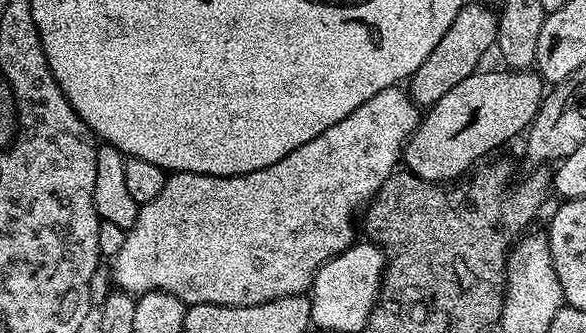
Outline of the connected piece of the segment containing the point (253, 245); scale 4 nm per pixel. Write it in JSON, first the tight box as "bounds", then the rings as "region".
{"bounds":[113,86,420,306],"region":[[[390,86],[381,92],[377,92],[377,96],[365,100],[365,104],[361,104],[361,108],[349,112],[349,116],[345,116],[345,120],[337,120],[337,124],[333,124],[333,128],[325,128],[325,132],[321,132],[321,136],[309,140],[309,144],[301,144],[301,148],[289,152],[289,156],[285,156],[285,160],[277,160],[277,164],[269,164],[269,168],[257,168],[257,172],[249,172],[241,176],[229,176],[228,178],[209,176],[208,174],[194,174],[193,172],[172,173],[167,179],[165,188],[161,188],[161,192],[156,198],[139,207],[137,224],[133,224],[133,228],[126,231],[124,244],[113,259],[114,285],[118,289],[126,290],[128,294],[136,296],[150,290],[169,292],[173,296],[177,296],[177,300],[187,303],[188,306],[193,304],[252,306],[253,304],[265,304],[269,300],[277,300],[285,296],[306,295],[310,291],[317,271],[330,258],[336,258],[338,254],[348,250],[356,241],[357,215],[361,208],[366,207],[372,196],[381,188],[383,181],[390,174],[396,173],[401,162],[403,147],[410,140],[411,133],[419,127],[420,117],[420,107],[412,102],[410,93],[399,86]]]}

